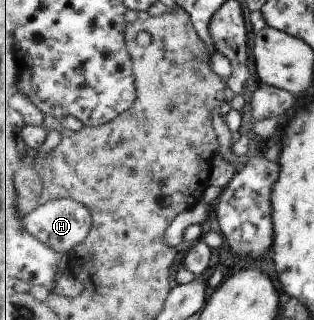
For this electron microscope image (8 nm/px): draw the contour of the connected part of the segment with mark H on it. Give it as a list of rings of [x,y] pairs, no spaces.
[[[61,198],[48,201],[42,206],[38,205],[35,211],[23,218],[23,227],[51,249],[66,254],[87,239],[92,228],[92,221],[91,211],[86,205],[76,199]]]

